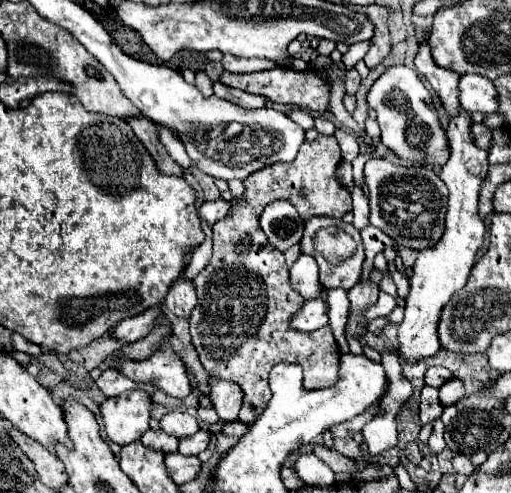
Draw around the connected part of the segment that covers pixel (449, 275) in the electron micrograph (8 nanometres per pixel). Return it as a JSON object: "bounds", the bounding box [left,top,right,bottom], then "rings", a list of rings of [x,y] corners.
{"bounds":[398,113,488,365],"rings":[[[462,113],[448,123],[446,135],[450,139],[450,157],[446,165],[438,171],[440,179],[446,183],[448,195],[448,213],[446,213],[446,229],[442,239],[418,253],[414,263],[414,273],[410,277],[410,295],[406,299],[404,321],[398,327],[398,351],[408,365],[418,363],[420,359],[432,357],[440,351],[438,341],[438,321],[446,303],[450,303],[452,295],[462,289],[470,277],[474,259],[478,249],[484,243],[484,221],[478,215],[478,191],[488,171],[488,153],[470,145],[470,113]]]}

